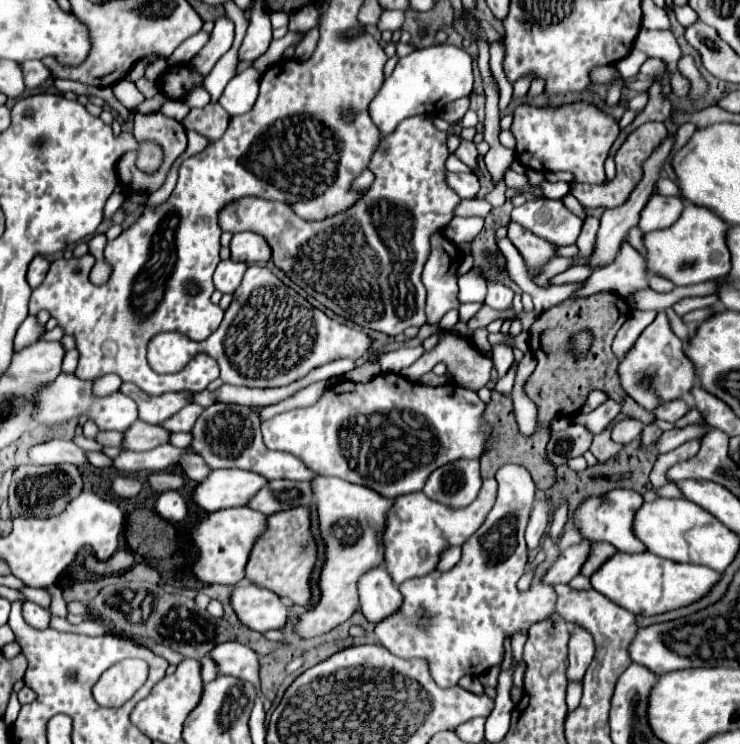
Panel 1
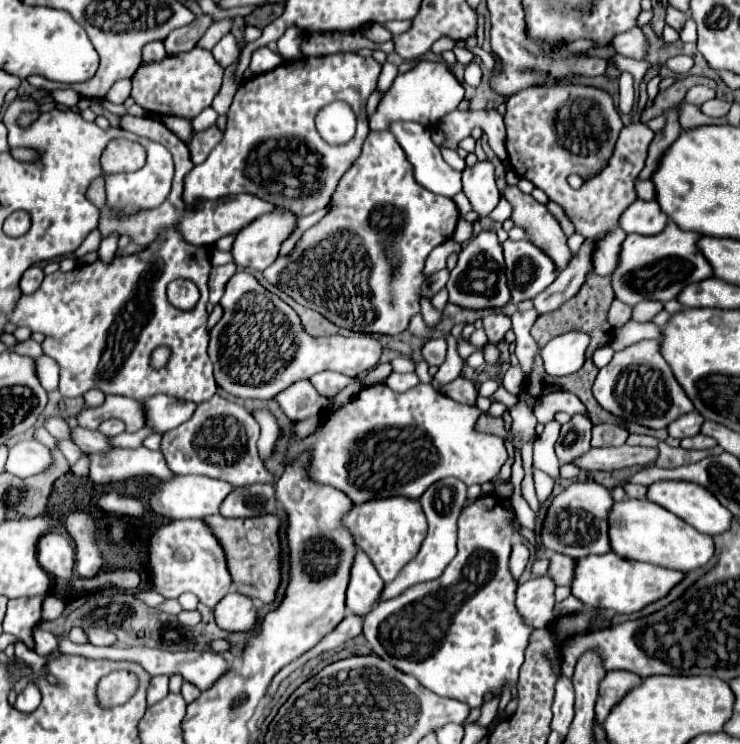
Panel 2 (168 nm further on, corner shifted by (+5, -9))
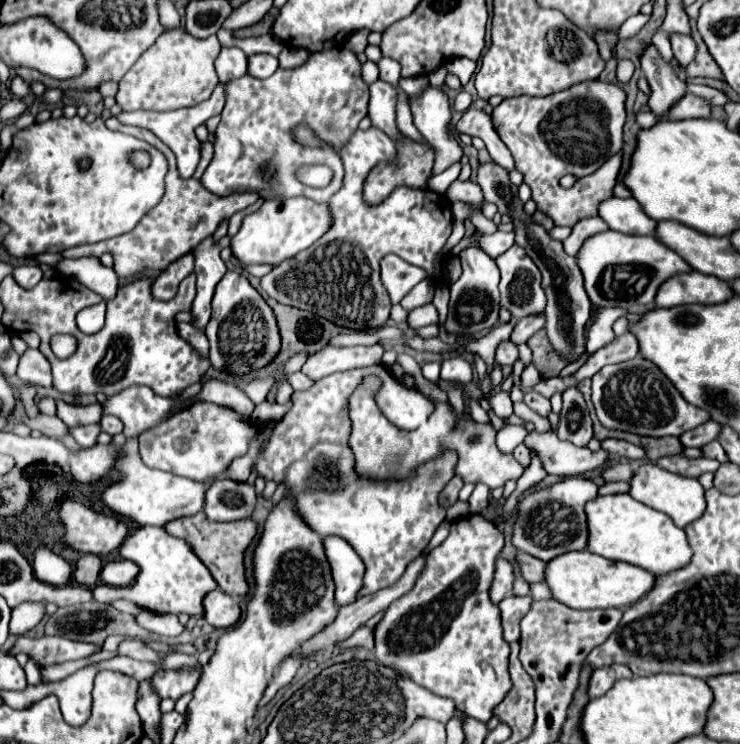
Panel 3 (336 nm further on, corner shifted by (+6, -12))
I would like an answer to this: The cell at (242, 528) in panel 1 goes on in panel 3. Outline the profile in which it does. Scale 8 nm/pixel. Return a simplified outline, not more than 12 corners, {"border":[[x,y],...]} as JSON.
{"border":[[143,526],[119,554],[135,588],[97,586],[151,612],[205,614],[217,582],[189,542]]}

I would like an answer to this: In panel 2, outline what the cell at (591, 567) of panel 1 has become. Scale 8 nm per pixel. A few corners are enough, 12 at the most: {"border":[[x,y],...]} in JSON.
{"border":[[548,555],[548,577],[556,585],[570,585],[574,559]]}

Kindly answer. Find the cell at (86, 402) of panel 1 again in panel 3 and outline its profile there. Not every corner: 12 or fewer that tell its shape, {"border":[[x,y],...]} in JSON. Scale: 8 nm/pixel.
{"border":[[103,416],[101,428],[111,436],[123,432],[117,416]]}

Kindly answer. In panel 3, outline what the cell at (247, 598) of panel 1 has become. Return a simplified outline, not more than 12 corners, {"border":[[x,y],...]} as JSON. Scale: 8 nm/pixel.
{"border":[[219,588],[205,596],[205,620],[231,628],[241,618],[233,596]]}

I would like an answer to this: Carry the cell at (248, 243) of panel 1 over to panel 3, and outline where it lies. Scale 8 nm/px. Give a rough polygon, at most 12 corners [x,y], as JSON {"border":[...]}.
{"border":[[265,200],[231,238],[243,264],[277,264],[329,228],[327,204]]}

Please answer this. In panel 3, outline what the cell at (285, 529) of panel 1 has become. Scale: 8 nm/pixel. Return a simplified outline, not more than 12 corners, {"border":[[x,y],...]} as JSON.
{"border":[[203,512],[165,530],[189,540],[219,588],[247,596],[251,518],[209,522]]}

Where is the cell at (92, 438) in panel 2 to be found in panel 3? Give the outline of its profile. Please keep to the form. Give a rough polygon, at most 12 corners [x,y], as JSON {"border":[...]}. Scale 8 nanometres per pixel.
{"border":[[57,416],[27,418],[31,430],[41,430],[45,436],[71,436],[69,426]]}

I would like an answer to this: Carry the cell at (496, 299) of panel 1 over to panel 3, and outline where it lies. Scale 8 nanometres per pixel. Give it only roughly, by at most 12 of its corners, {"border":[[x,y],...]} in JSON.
{"border":[[511,340],[497,346],[495,362],[511,366],[517,360],[517,346]]}

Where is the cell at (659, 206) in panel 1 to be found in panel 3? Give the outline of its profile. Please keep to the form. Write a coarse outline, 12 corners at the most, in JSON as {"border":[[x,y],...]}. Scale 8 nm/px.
{"border":[[609,198],[599,216],[623,234],[653,234],[657,222],[635,198]]}

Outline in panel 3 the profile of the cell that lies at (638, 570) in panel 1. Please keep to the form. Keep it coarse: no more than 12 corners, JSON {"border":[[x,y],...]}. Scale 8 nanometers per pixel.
{"border":[[585,550],[551,560],[553,598],[577,610],[625,608],[657,576]]}

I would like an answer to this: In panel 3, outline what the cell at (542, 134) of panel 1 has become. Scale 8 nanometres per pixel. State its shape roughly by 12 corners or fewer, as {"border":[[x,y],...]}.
{"border":[[593,80],[505,98],[493,124],[555,226],[597,210],[559,180],[623,148],[625,92]]}

